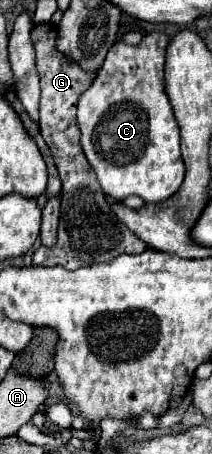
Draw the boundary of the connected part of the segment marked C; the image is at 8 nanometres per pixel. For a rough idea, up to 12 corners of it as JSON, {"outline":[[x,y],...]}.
{"outline":[[167,35],[117,41],[79,97],[103,193],[161,203],[185,165]]}

